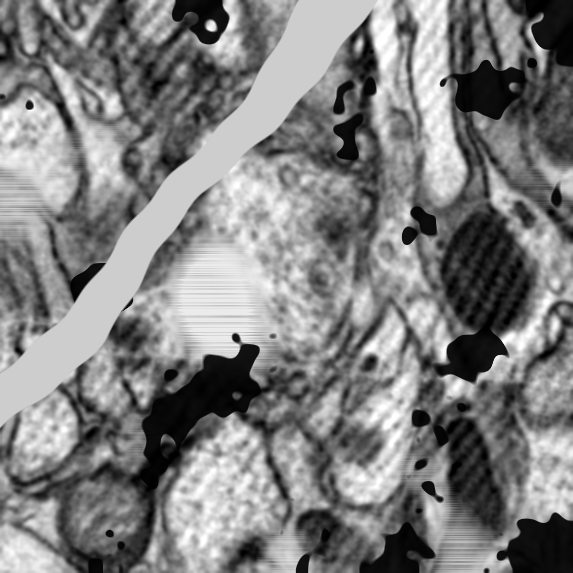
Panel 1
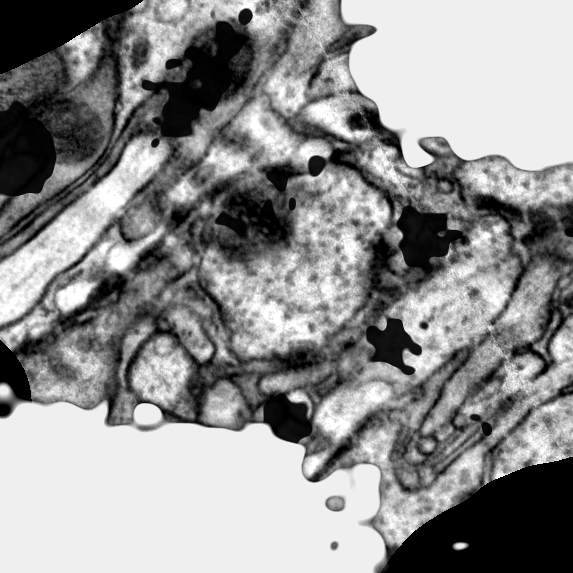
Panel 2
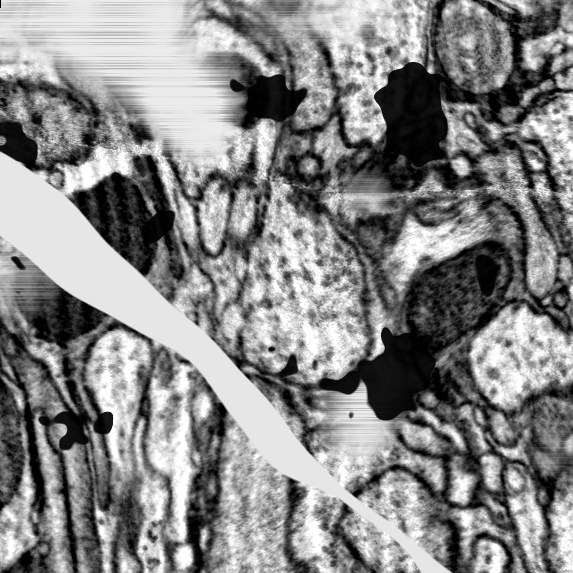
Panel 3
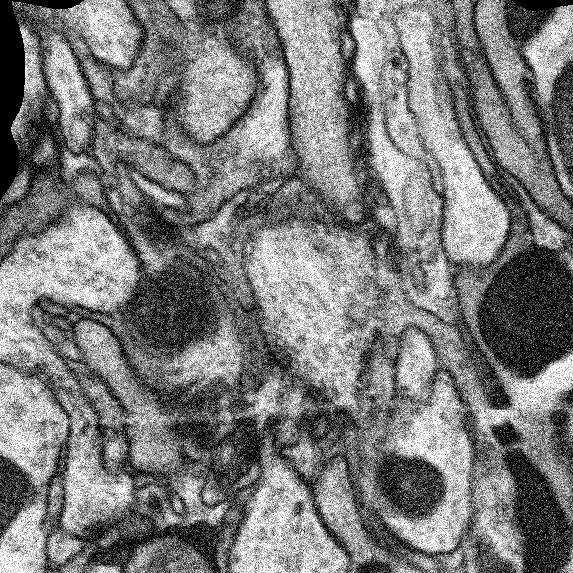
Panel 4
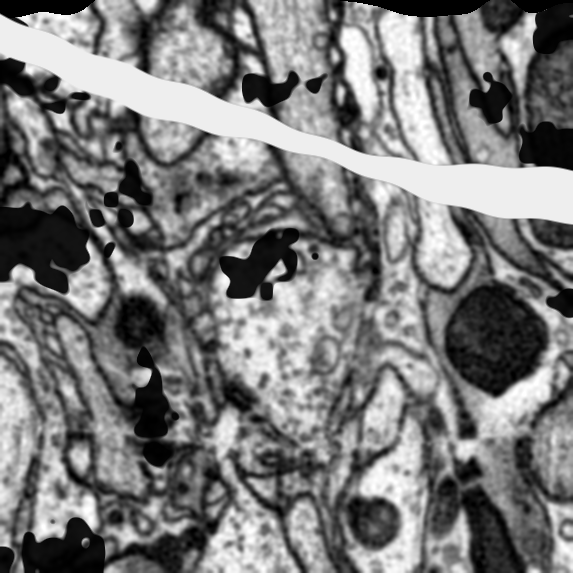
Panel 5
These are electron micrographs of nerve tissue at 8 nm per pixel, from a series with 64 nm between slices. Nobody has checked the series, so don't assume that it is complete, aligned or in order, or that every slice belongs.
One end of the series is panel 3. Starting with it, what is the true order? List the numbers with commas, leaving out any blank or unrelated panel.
3, 4, 5, 1, 2

